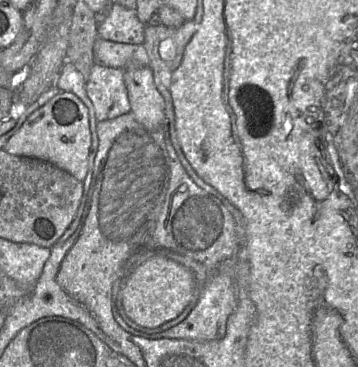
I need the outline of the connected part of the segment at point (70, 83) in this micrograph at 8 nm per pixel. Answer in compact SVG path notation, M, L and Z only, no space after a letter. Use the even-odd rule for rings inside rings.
M66 60L56 79L55 86L60 89L61 92L71 92L75 94L87 107L89 114L89 126L91 132L91 144L88 155L88 168L86 176L83 180L83 192L80 200L80 204L76 215L68 228L62 234L58 242L66 241L76 230L80 222L85 203L88 198L88 193L90 190L90 185L92 184L92 175L94 168L94 160L98 150L98 134L97 134L97 119L95 115L95 109L93 103L89 99L86 89L85 82L82 74L76 69L76 67L68 60Z

